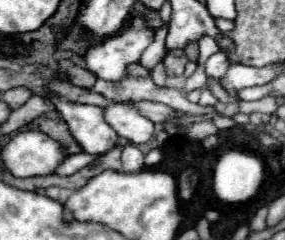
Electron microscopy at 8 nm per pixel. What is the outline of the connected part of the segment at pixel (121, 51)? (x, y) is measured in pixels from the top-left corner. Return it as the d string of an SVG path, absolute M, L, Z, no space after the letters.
M133 16L127 26L123 30L119 30L117 34L113 36L107 36L103 38L99 44L93 44L93 46L87 46L85 54L83 54L83 60L85 60L85 66L89 72L93 72L97 78L101 80L123 80L129 76L127 68L131 64L139 64L139 58L143 54L143 50L153 42L155 38L155 30L147 26L145 18L143 16Z

